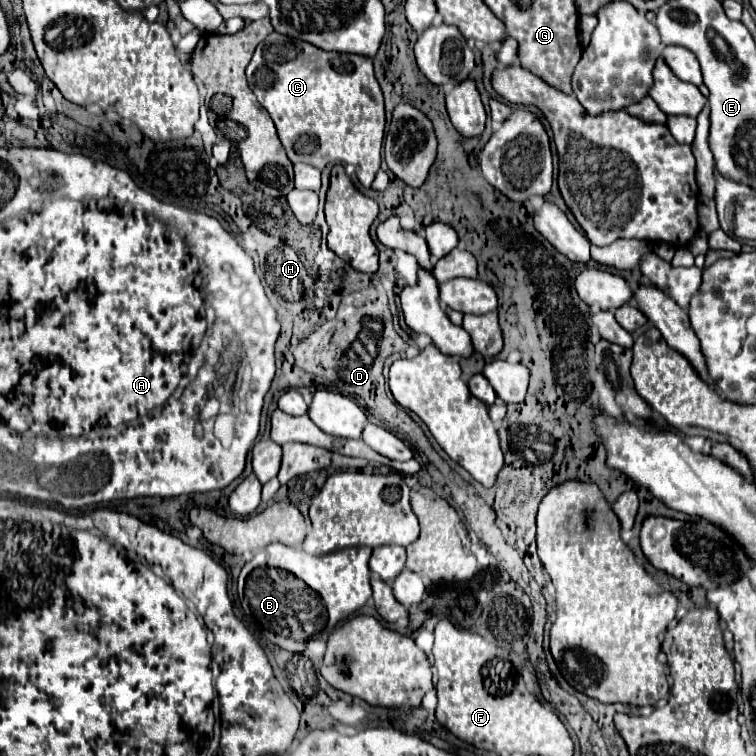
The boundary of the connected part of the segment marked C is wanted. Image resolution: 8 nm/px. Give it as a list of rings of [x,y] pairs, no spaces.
[[[271,32],[255,50],[247,66],[247,80],[259,104],[271,114],[277,128],[277,136],[293,164],[305,162],[319,170],[323,170],[329,162],[355,164],[359,182],[365,188],[371,186],[381,166],[381,146],[385,130],[383,94],[379,82],[375,80],[371,58],[359,54],[325,52],[309,42]]]

